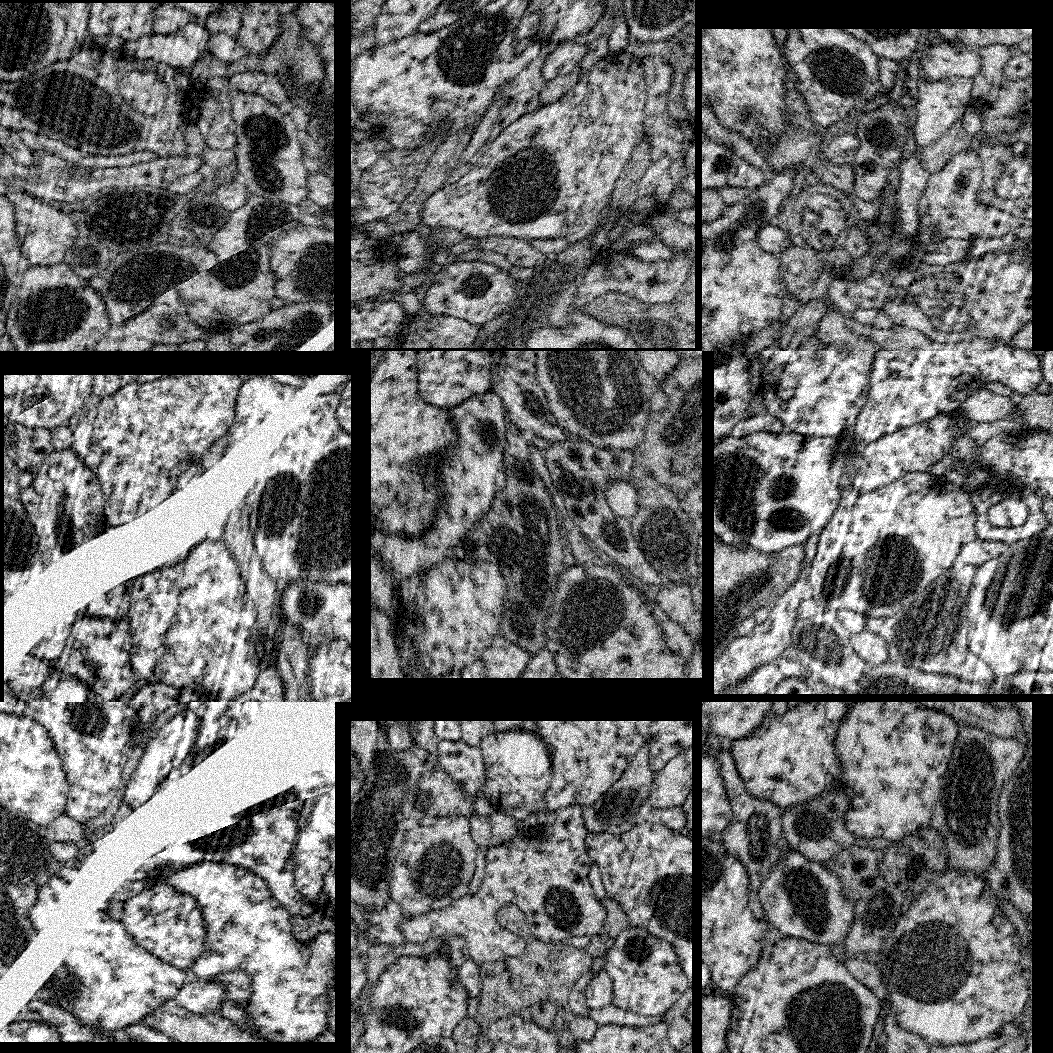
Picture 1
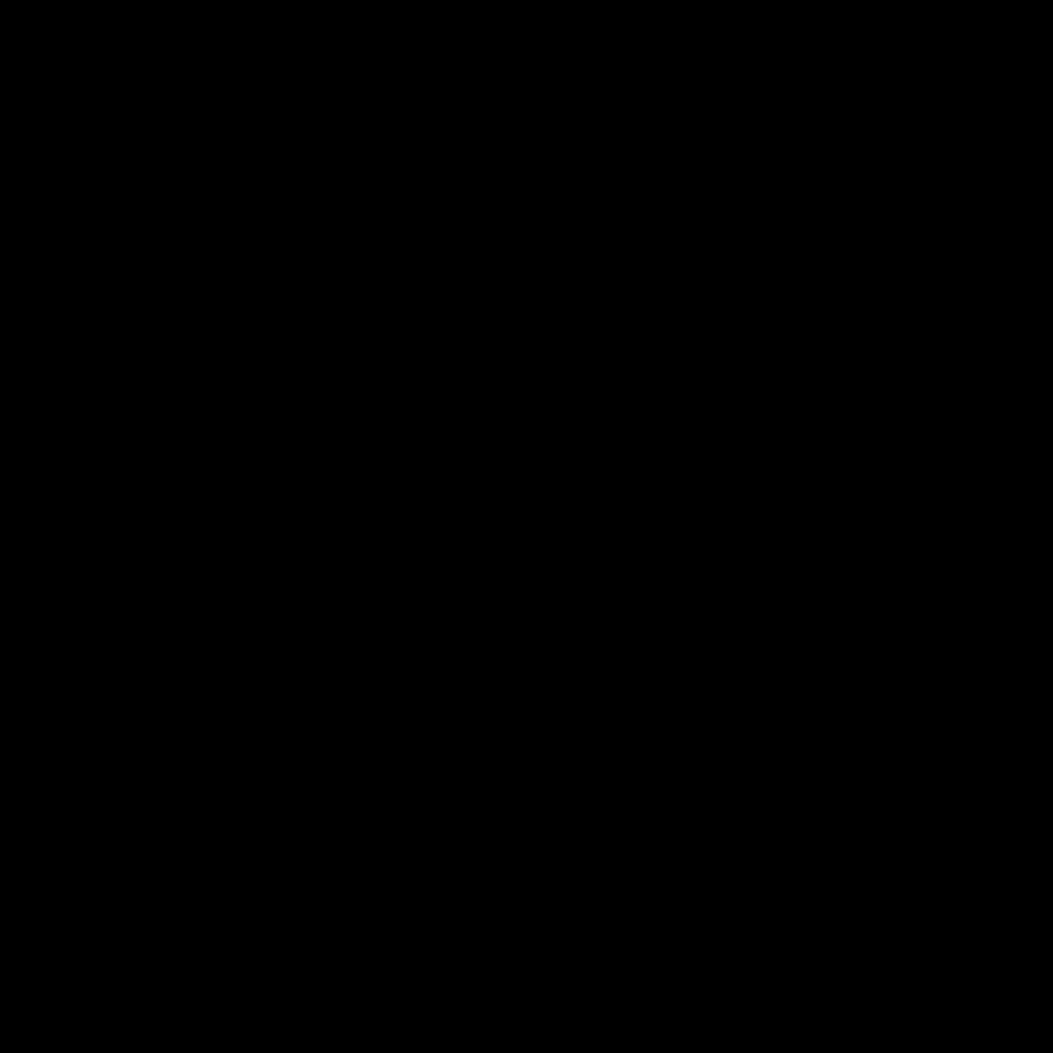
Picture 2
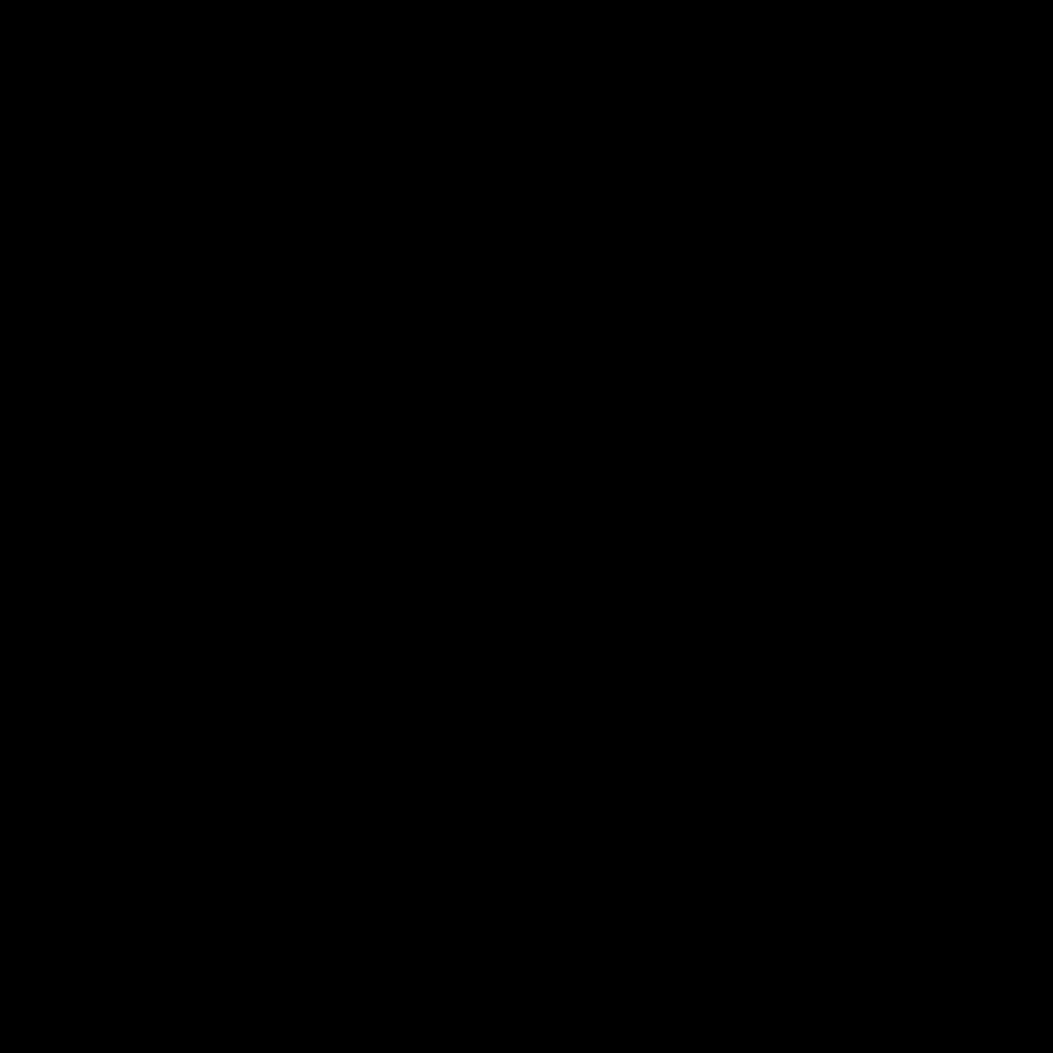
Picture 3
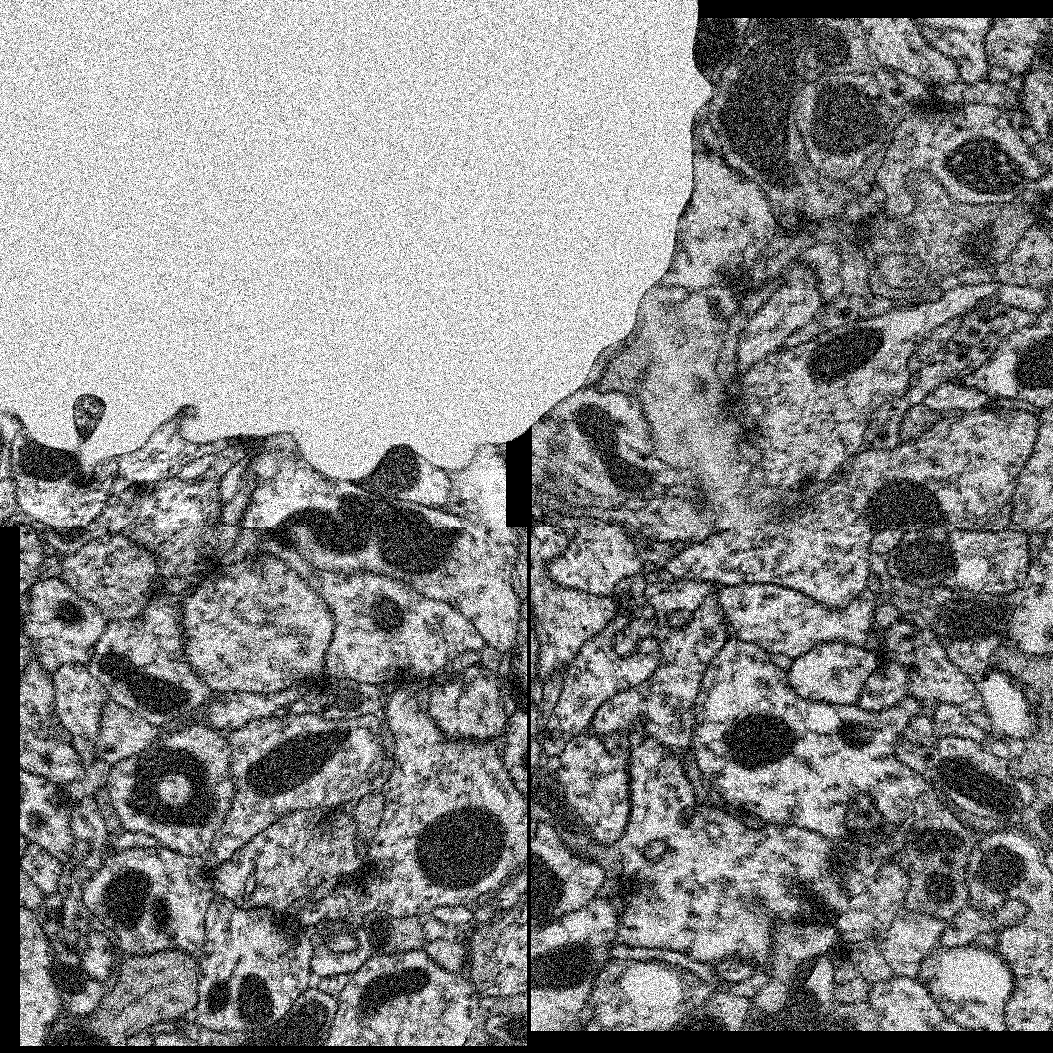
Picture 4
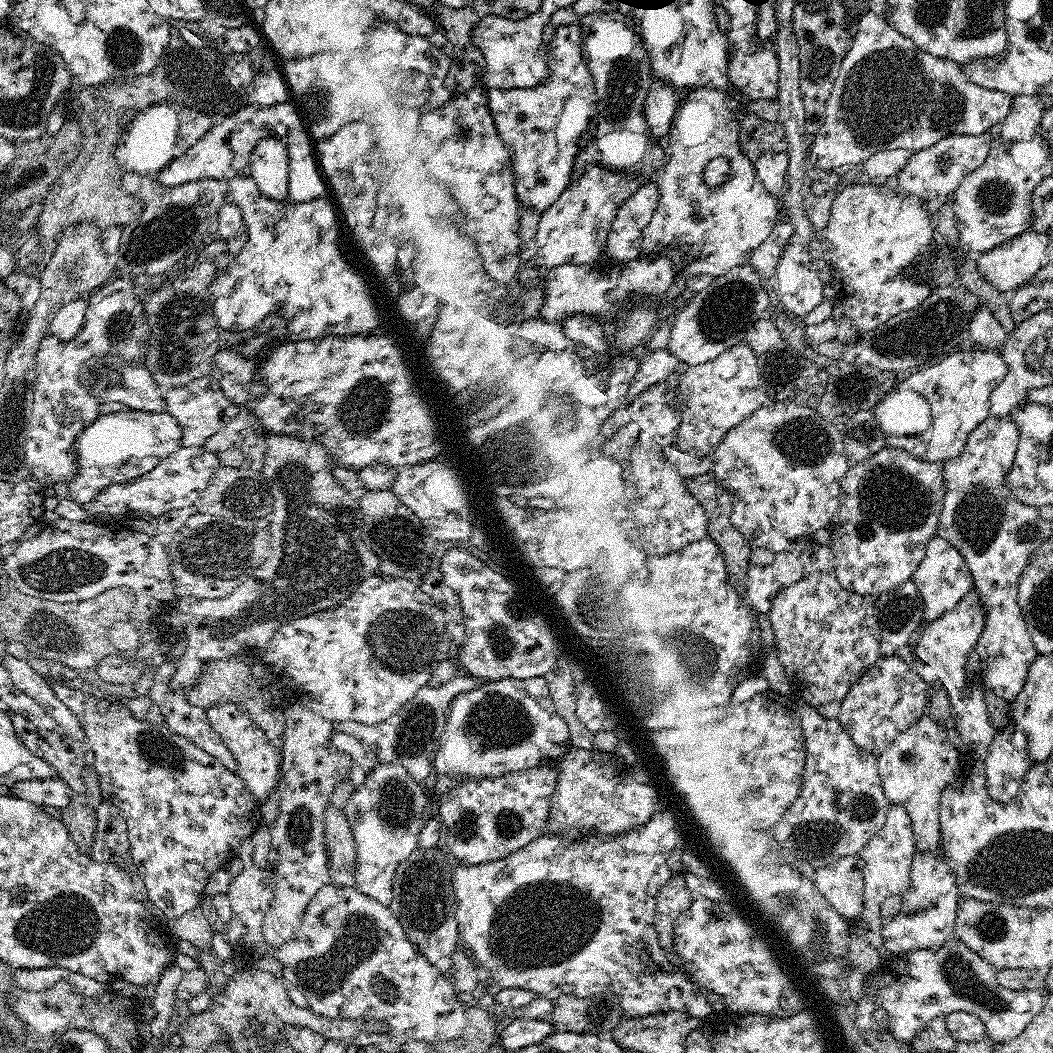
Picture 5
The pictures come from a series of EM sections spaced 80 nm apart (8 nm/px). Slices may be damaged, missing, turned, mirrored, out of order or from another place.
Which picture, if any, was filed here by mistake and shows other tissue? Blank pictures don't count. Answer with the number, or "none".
none

